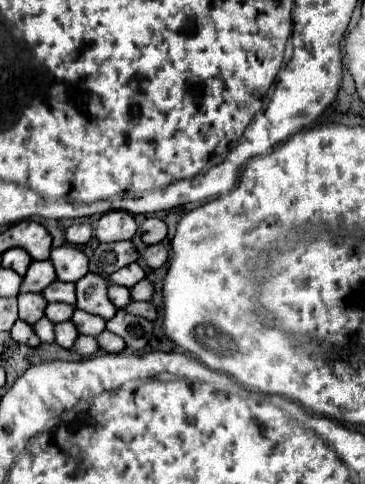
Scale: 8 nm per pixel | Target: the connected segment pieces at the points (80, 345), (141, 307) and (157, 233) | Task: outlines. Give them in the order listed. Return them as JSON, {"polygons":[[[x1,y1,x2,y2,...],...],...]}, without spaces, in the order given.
{"polygons":[[[79,336,79,338,75,340,75,344,73,344,73,350,75,350,79,356,89,358,89,356,93,356,93,354,99,350,99,346,97,346,97,340,95,340,93,336]],[[129,302,125,306,125,312,133,314,133,316,141,316,141,318,147,318,147,320,155,320,157,318,157,310,151,302]],[[147,218,141,226,141,232,145,244,159,244,167,236,167,224,159,218]]]}

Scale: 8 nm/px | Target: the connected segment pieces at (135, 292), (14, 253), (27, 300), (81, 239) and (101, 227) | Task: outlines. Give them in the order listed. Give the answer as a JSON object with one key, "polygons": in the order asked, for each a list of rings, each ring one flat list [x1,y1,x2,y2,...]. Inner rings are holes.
{"polygons":[[[143,278,131,288,131,300,149,300,151,296,153,296,153,284,147,278]],[[13,248,13,250,9,250,9,252,3,254,3,264,1,264,1,266,11,268,11,270,15,270,17,274,23,276,23,274,27,272,31,260,33,260,33,258,31,258,23,248],[17,264,27,264,27,266,17,266]],[[19,294,19,318,27,324,35,324,39,318,43,318,47,300,41,294]],[[73,224,67,228,65,238,69,244,87,244,91,234,93,234,93,230,89,224]],[[115,210,115,212,107,212,99,218,97,228,95,228,95,236,99,238,99,242,131,240,135,230,137,230,135,218,129,212]]]}

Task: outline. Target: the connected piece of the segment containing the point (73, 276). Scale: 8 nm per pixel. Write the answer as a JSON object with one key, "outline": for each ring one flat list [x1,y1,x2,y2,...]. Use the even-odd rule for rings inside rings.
{"outline":[[75,246,53,248,51,262,53,262,57,278,61,282,77,282,79,278,83,278,89,272,87,270,87,264,89,264,87,256]]}

